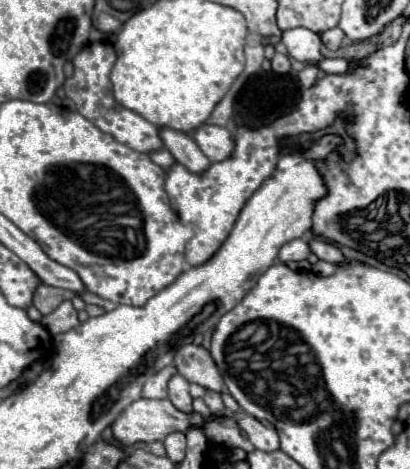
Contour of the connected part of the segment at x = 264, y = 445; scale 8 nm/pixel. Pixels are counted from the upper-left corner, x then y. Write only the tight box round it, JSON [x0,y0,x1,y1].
[221,392,279,452]

